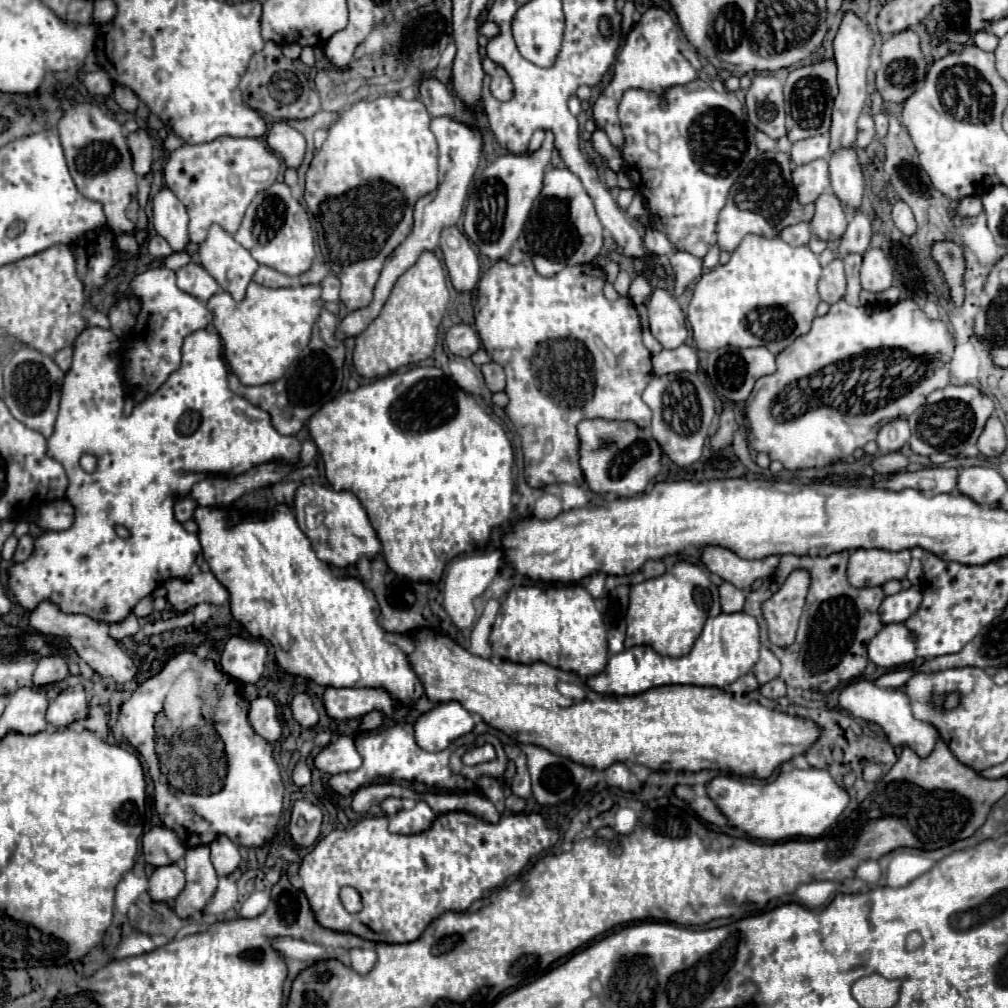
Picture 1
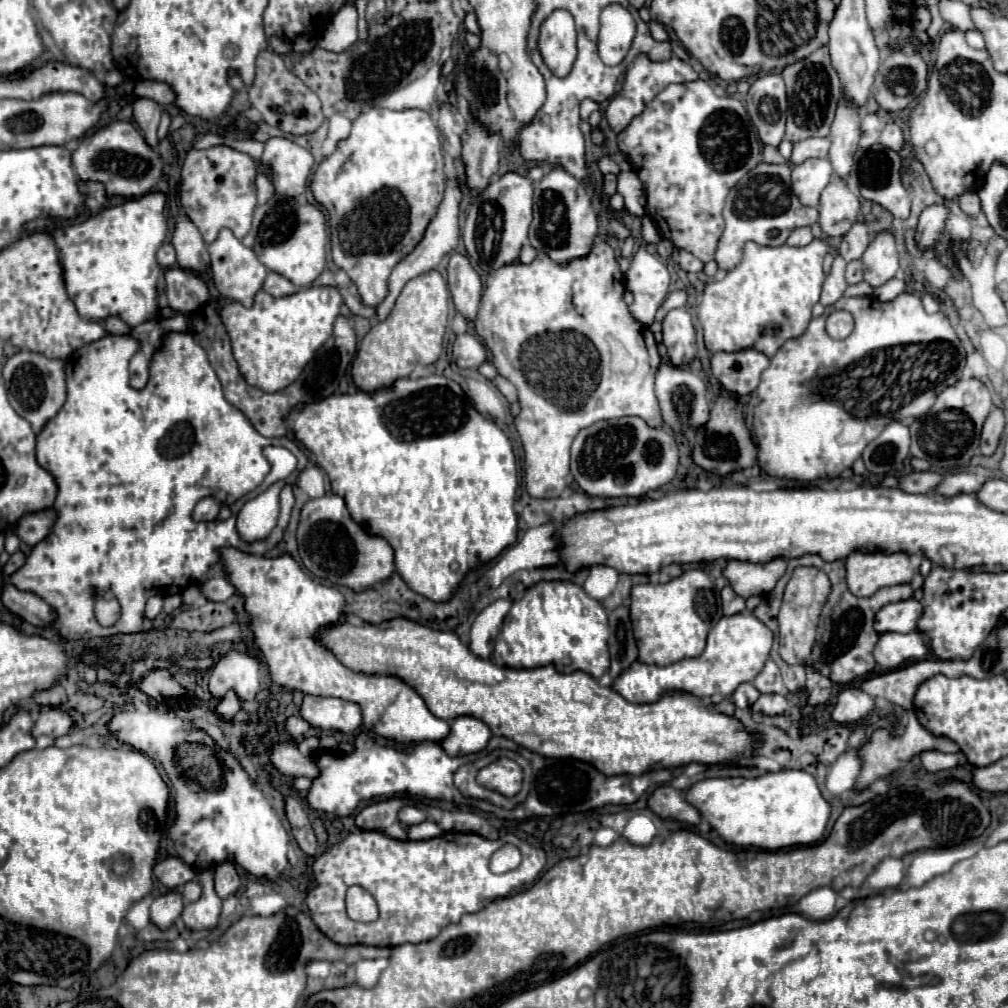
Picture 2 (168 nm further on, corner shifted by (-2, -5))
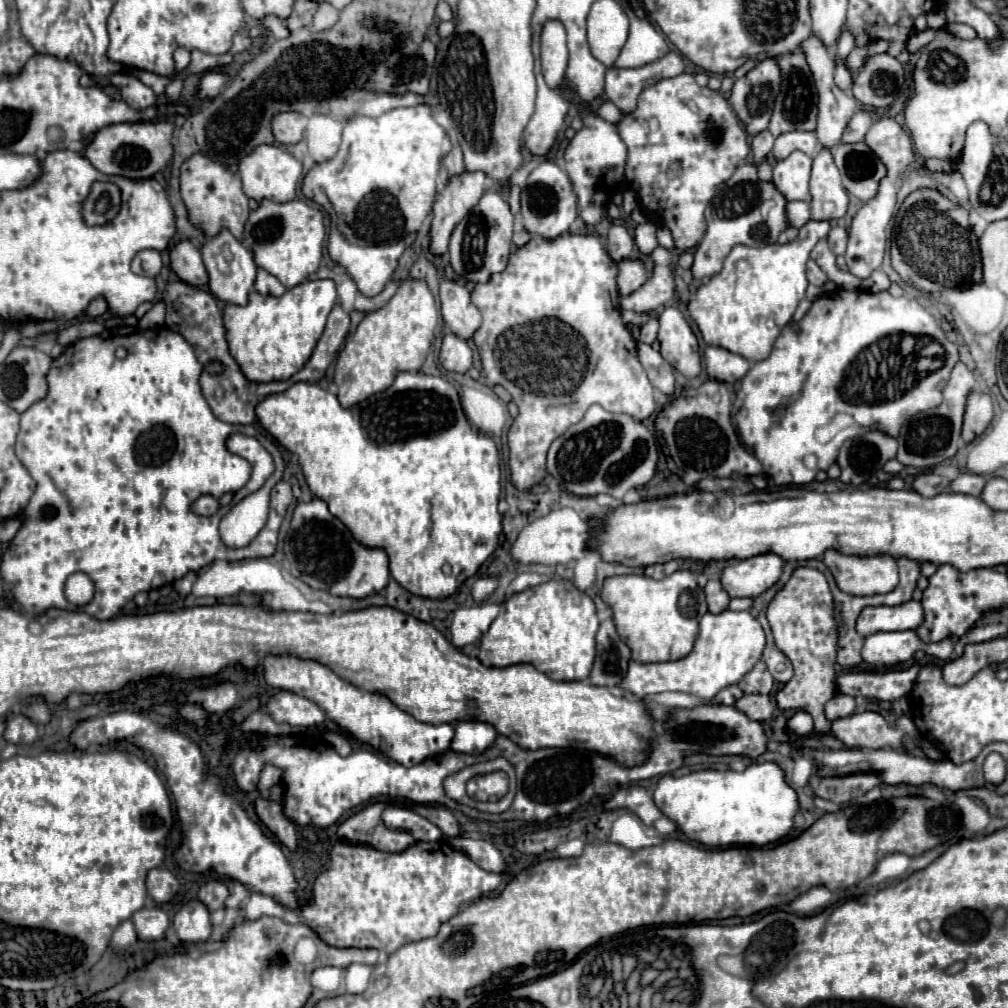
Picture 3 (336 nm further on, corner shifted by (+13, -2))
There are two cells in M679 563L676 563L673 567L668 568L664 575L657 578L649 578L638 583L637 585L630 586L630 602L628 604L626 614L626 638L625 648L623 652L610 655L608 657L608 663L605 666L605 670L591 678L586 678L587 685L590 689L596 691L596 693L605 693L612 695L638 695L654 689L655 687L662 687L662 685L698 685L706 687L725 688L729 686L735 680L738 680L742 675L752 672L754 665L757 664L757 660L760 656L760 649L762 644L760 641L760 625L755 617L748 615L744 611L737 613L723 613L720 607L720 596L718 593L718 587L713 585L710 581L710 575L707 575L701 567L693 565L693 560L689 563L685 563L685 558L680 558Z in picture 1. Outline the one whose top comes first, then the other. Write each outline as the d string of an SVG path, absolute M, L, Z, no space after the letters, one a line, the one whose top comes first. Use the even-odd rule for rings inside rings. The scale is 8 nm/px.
M680 558L678 562L661 577L630 586L625 648L648 646L661 656L681 657L690 653L707 619L722 612L718 587L711 583L710 575L693 565L693 560L685 563Z
M744 611L731 614L721 612L707 619L690 653L681 657L668 657L661 656L648 646L626 648L621 653L610 655L605 670L586 678L586 682L596 693L612 695L638 695L655 687L676 684L723 689L742 675L752 672L759 659L760 649L760 625L755 617Z

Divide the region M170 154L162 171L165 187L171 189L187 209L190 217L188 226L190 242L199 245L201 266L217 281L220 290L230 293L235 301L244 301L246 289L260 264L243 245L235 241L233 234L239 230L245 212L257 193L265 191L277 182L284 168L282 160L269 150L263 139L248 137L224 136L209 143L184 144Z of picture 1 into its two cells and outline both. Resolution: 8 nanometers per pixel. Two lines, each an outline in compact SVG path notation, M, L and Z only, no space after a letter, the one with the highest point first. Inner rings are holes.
M218 137L209 143L184 144L170 154L162 171L165 187L171 189L185 205L190 217L188 226L190 242L199 246L207 238L213 224L220 225L230 235L235 234L251 201L257 193L265 191L276 183L284 168L282 160L276 156L276 153L272 153L265 141L258 138Z
M217 224L211 225L207 238L200 244L198 250L201 266L217 281L220 290L230 293L235 301L244 301L246 289L252 282L253 274L260 266L256 259L253 259L251 253L243 245L237 243L233 235Z

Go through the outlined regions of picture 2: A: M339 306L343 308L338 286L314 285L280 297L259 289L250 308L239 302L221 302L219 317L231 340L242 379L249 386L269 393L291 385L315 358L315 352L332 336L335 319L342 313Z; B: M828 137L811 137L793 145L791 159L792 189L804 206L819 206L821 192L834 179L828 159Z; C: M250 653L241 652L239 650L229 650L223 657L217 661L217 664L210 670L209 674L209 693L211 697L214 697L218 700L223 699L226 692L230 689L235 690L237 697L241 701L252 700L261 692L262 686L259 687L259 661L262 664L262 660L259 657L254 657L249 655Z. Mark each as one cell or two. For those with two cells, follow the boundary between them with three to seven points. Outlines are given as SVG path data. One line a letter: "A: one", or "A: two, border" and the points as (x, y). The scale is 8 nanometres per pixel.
A: one
B: two, border (827, 159), (811, 157), (801, 163), (792, 165)
C: one

